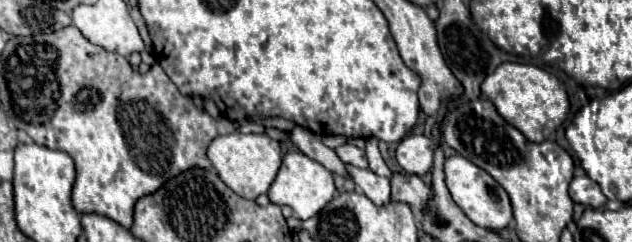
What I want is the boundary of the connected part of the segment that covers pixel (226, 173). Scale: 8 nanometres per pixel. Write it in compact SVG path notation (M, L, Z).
M233 132L233 134L225 134L225 136L217 136L207 150L207 156L213 164L213 168L217 170L219 178L239 196L247 198L247 200L255 200L259 194L267 194L269 186L273 184L279 168L281 168L281 144L273 138L269 138L267 134L241 134L241 132Z

